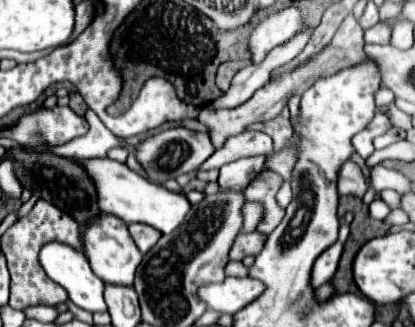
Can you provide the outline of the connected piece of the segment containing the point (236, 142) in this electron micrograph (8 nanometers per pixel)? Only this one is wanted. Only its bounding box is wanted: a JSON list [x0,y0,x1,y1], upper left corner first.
[201,129,273,171]

